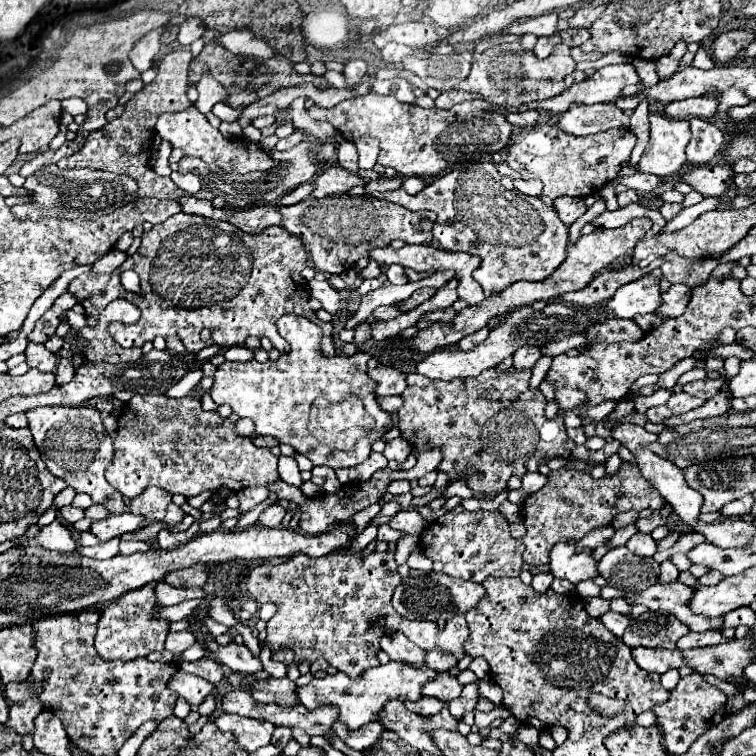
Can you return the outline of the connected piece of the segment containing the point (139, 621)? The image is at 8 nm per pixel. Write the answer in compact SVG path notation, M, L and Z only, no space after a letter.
M147 584L143 588L131 590L103 610L97 622L95 636L95 650L103 660L133 660L139 656L147 656L153 650L163 650L169 622L153 620L153 606L157 604L153 596L153 586L155 584Z

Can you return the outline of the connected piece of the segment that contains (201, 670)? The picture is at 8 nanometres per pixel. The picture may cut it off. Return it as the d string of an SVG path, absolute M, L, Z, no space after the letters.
M203 656L201 660L191 662L191 664L189 662L183 662L181 664L181 670L189 672L189 674L195 674L195 676L199 676L199 678L215 684L215 686L223 680L223 668L221 668L221 664L217 664L215 660L207 658L207 656Z

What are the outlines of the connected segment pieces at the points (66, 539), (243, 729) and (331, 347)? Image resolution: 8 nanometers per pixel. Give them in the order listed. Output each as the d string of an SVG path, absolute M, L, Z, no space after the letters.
M55 518L49 526L43 526L43 530L39 532L39 536L35 536L33 540L21 542L23 546L43 546L47 550L57 550L57 552L75 552L75 538L69 530L69 526L65 526L59 518Z
M221 714L213 722L221 732L233 732L235 742L241 748L245 748L247 752L267 746L271 740L271 734L275 730L275 726L271 722L241 718L241 716L233 716L233 714Z
M319 322L323 326L323 342L321 342L321 350L325 356L335 356L337 348L335 348L335 340L333 340L333 324L331 322Z

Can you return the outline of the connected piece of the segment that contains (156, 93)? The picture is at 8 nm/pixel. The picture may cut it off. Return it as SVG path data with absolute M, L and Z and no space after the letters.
M191 50L169 52L157 66L157 78L151 84L143 86L125 104L125 112L119 118L115 118L113 122L107 122L101 130L91 132L87 136L85 144L81 146L81 150L69 158L59 160L57 166L59 168L91 168L91 170L107 170L107 172L115 172L115 174L127 174L139 184L137 194L141 198L151 196L151 198L177 200L179 196L183 196L183 190L179 190L171 178L163 178L163 176L155 174L155 170L151 170L149 158L151 158L151 142L155 136L157 118L165 112L179 112L179 110L193 106L193 102L187 98L187 86L189 86L187 68L189 68L191 56L193 56Z

